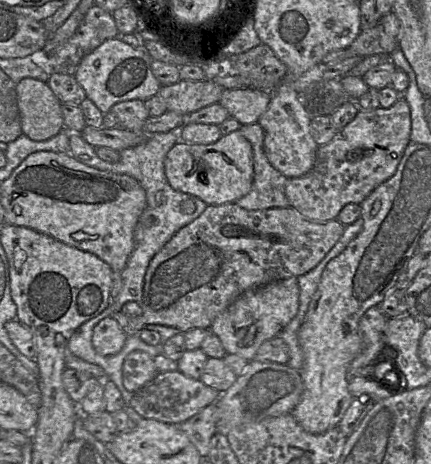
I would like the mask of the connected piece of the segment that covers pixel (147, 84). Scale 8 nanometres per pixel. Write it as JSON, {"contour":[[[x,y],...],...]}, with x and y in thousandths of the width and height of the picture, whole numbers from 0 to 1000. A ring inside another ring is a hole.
{"contour":[[[274,82],[241,88],[206,112],[179,142],[172,166],[237,244],[281,218],[336,218],[367,203],[376,183],[353,157],[353,125],[339,106],[316,106]]]}

